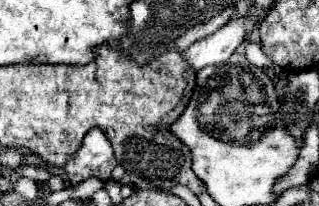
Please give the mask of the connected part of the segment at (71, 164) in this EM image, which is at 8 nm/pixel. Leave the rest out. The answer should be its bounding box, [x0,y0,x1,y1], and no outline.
[64,128,118,186]

